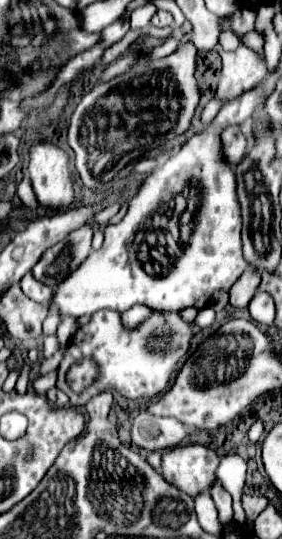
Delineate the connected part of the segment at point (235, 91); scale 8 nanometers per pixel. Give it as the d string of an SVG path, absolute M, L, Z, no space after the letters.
M240 45L234 51L224 51L222 47L216 47L216 51L222 57L220 85L216 91L216 97L222 105L254 89L264 79L266 63L248 47Z

